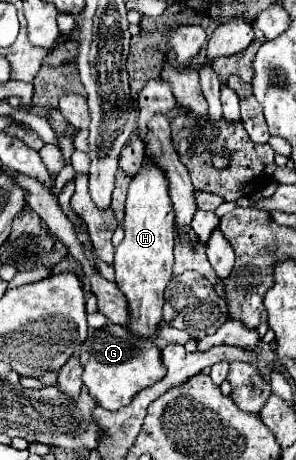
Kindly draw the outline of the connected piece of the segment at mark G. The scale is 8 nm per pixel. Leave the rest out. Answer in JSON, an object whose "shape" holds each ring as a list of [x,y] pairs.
{"shape":[[[107,323],[105,327],[89,333],[87,341],[81,345],[79,361],[83,365],[83,383],[89,389],[89,395],[97,401],[97,405],[109,411],[117,411],[119,407],[131,403],[131,397],[139,389],[153,385],[165,373],[155,341],[139,341],[115,323]]]}

